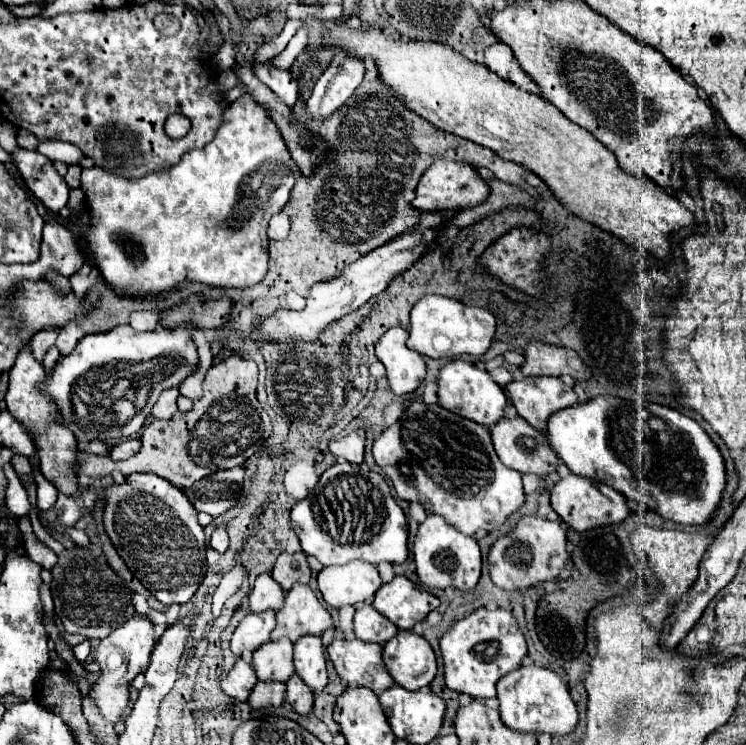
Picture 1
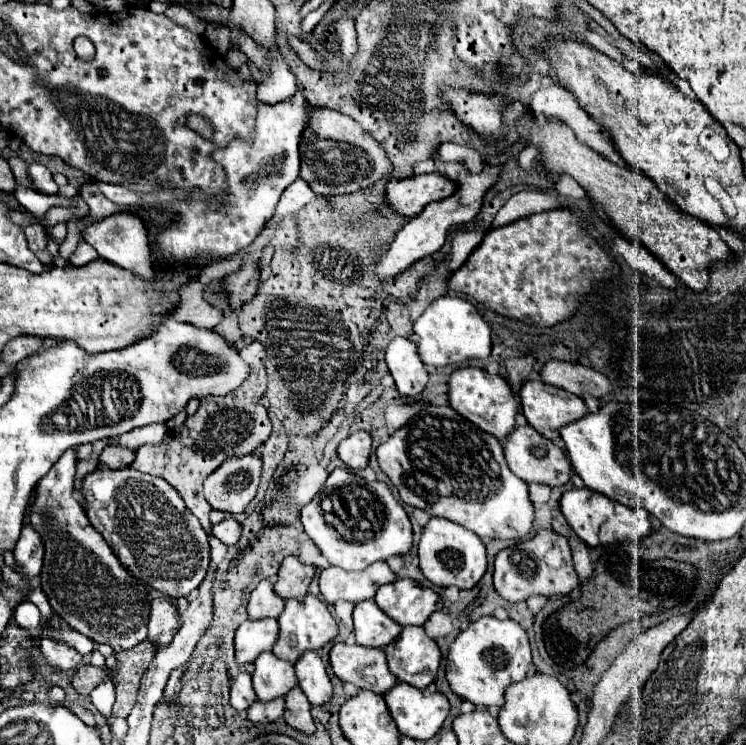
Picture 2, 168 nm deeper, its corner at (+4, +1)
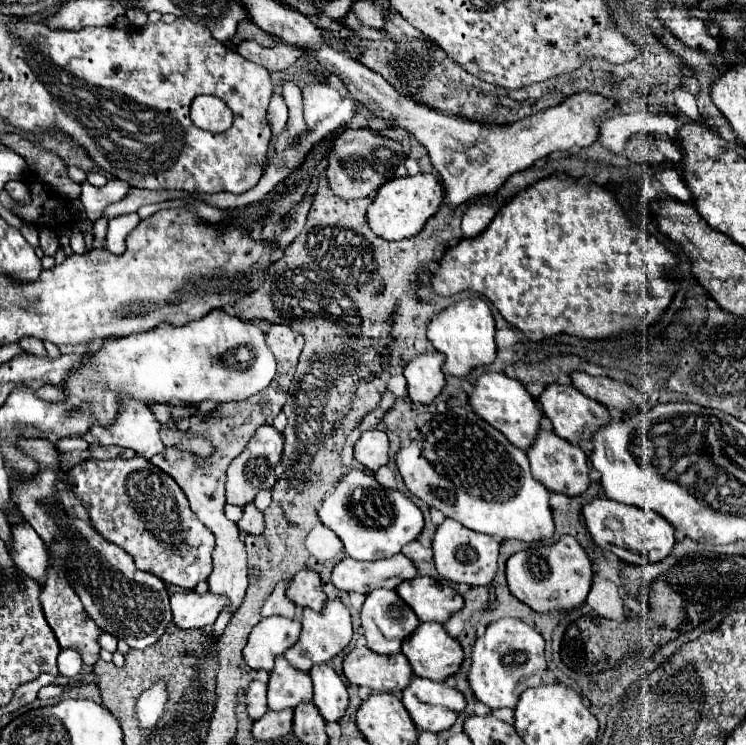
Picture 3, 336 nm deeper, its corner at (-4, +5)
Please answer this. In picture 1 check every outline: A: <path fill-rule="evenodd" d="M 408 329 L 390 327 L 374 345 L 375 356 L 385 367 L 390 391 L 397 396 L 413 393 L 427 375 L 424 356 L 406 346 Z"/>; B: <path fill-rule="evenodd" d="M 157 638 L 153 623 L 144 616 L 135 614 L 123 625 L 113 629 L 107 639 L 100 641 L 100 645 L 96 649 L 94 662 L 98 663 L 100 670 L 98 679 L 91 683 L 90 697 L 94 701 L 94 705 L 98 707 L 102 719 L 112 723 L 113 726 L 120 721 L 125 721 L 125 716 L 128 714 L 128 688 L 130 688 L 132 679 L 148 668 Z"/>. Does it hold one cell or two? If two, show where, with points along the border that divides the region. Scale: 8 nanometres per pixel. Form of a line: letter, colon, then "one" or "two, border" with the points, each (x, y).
A: one
B: one

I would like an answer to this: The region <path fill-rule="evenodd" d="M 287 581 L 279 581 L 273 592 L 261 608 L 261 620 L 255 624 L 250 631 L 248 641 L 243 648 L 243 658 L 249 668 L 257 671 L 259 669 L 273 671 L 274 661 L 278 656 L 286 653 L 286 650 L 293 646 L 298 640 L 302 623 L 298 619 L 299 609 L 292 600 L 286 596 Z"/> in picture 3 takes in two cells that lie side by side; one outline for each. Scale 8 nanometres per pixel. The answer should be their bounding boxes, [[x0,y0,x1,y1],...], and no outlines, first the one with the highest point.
[[261,581,299,619],[243,616,302,671]]

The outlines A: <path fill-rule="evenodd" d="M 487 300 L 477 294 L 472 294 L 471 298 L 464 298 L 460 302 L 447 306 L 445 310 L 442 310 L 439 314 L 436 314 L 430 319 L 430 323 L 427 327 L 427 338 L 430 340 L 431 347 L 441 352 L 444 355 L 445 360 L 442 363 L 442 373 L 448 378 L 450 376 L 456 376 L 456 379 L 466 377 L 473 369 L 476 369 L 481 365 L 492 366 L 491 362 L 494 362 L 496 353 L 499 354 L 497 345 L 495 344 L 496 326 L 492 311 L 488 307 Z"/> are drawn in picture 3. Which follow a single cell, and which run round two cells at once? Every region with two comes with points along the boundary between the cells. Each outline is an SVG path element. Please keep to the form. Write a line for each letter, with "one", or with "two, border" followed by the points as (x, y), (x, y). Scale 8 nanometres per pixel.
A: one

